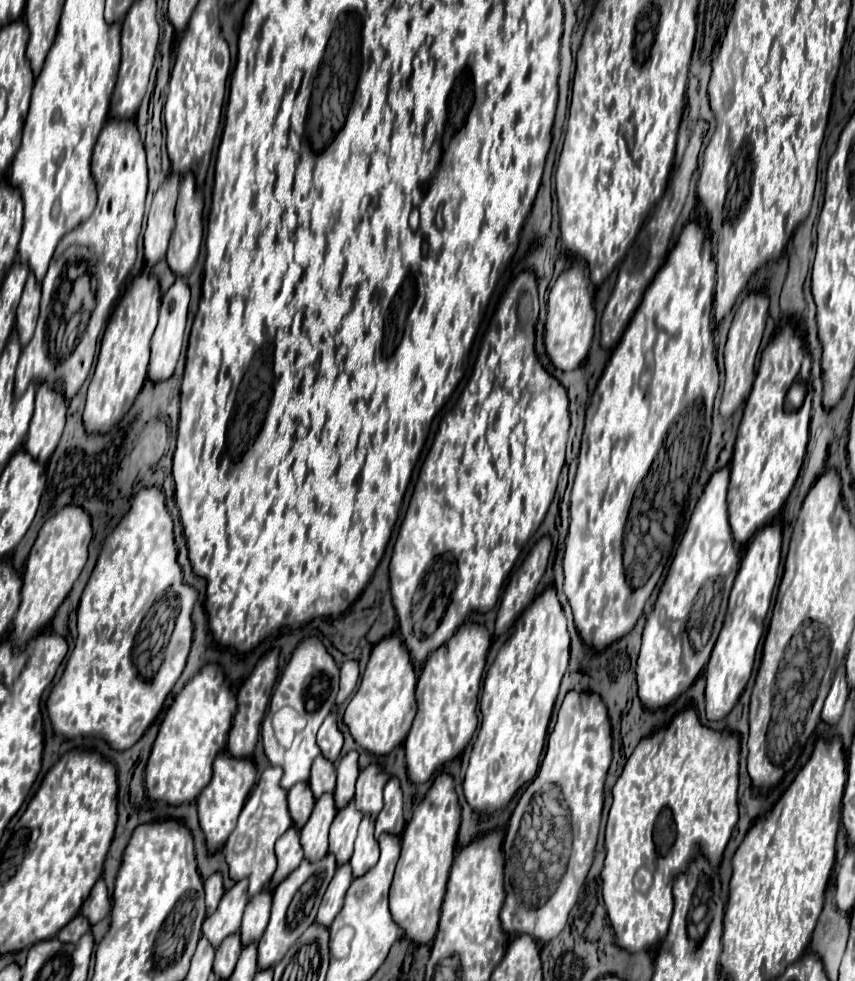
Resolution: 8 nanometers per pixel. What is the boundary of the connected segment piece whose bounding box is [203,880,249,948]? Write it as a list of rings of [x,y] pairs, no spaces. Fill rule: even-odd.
[[[239,880],[233,888],[229,888],[223,894],[219,908],[211,916],[207,916],[207,920],[203,922],[203,936],[207,936],[207,940],[211,940],[215,948],[221,944],[225,936],[239,932],[247,900],[247,880]]]

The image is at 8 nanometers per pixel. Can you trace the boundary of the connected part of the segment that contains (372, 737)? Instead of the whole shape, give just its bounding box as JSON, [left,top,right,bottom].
[343,636,417,754]

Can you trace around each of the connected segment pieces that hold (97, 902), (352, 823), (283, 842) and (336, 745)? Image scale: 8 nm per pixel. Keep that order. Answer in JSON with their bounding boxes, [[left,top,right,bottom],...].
[[81,878,111,924],[329,802,363,864],[269,826,303,890],[317,712,343,762]]

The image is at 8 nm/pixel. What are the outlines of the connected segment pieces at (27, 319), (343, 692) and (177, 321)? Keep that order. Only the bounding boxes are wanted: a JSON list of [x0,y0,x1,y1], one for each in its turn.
[[17,274,41,344],[337,660,359,704],[149,276,189,380]]

